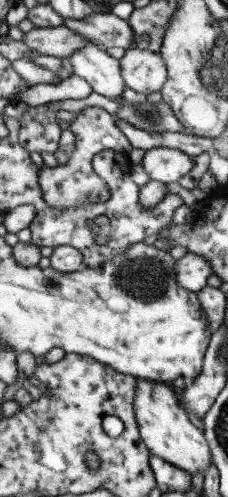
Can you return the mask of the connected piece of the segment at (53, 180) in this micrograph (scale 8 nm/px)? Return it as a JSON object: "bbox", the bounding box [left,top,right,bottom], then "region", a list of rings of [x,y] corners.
{"bbox":[37,106,132,209],"region":[[[86,106],[81,111],[74,114],[74,119],[67,126],[68,132],[72,132],[74,135],[74,145],[67,163],[65,165],[57,164],[54,167],[48,167],[45,164],[37,166],[37,183],[41,188],[42,198],[52,208],[75,209],[74,205],[81,207],[109,199],[109,189],[91,168],[91,158],[97,152],[108,149],[128,156],[132,148],[107,110],[96,106]]]}

